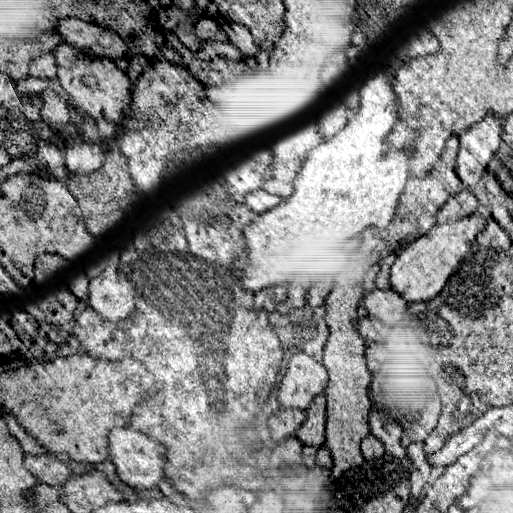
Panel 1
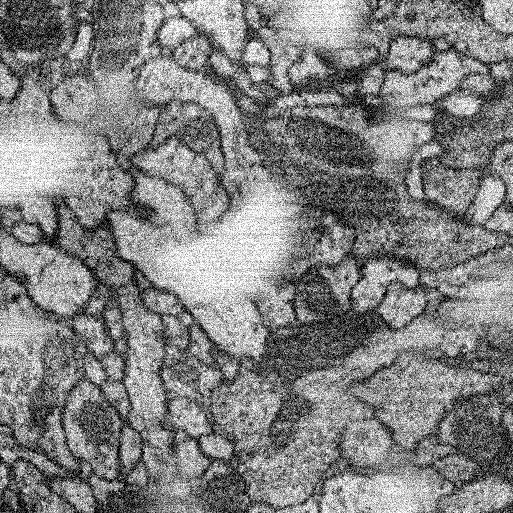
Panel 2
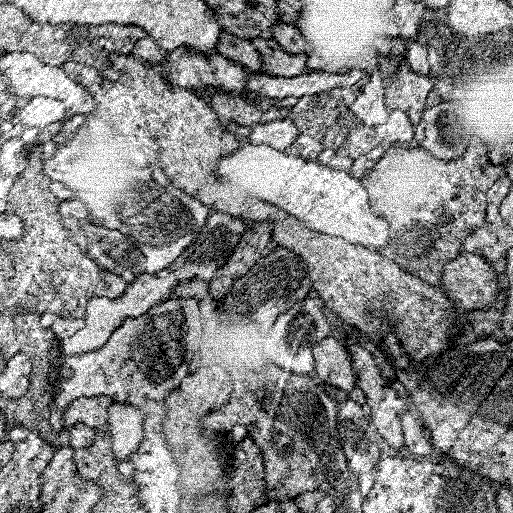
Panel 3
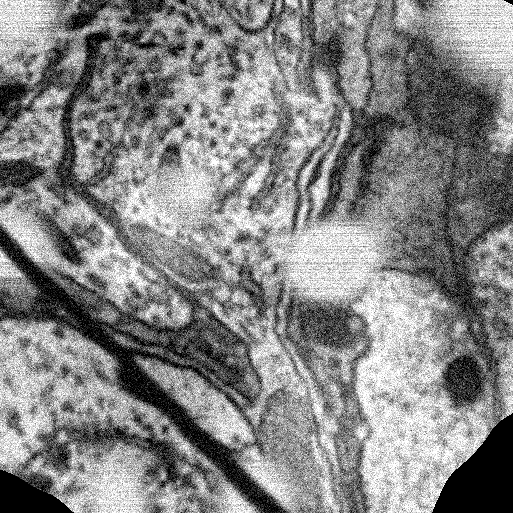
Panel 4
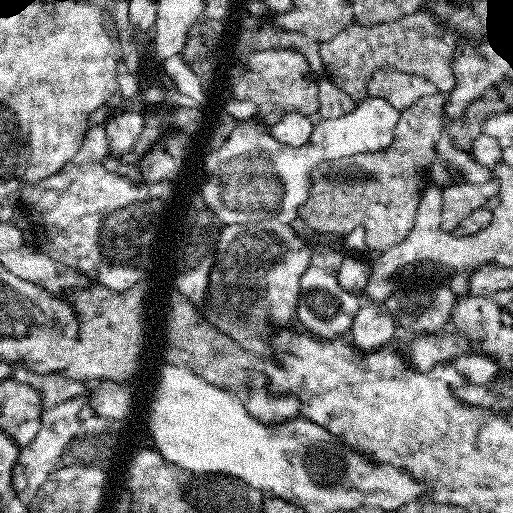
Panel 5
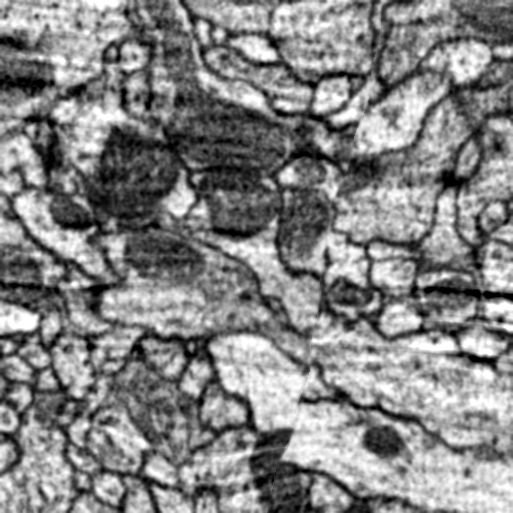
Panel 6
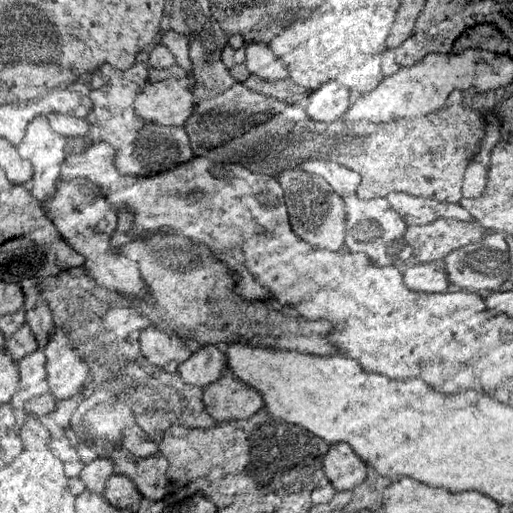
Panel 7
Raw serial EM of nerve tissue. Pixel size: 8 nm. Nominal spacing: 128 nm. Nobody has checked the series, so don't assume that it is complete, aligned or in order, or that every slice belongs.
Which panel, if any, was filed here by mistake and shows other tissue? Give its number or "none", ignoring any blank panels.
4

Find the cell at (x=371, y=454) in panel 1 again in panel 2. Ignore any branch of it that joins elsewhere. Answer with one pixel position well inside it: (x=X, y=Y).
(x=139, y=476)

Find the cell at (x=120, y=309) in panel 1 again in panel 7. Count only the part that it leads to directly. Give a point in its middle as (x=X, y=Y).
(x=427, y=278)

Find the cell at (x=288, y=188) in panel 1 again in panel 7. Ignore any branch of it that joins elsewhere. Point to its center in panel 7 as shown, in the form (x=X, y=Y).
(x=142, y=149)

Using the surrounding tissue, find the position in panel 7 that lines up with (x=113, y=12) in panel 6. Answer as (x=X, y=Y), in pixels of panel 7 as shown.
(x=141, y=12)

